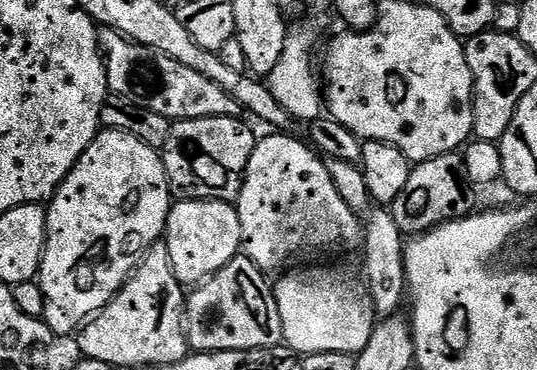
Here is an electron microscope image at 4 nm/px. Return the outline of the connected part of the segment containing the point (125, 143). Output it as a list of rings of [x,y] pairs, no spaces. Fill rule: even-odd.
[[[101,128],[76,166],[56,188],[46,209],[48,234],[38,284],[44,293],[42,320],[53,329],[57,338],[64,339],[67,333],[75,334],[89,318],[116,298],[145,254],[165,236],[168,212],[173,204],[174,194],[164,170],[164,158],[158,150],[126,131]]]

